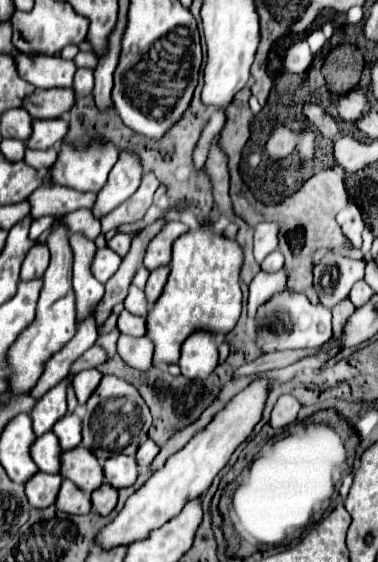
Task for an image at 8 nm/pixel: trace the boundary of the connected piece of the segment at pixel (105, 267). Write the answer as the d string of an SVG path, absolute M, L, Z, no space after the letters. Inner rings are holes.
M98 248L96 250L96 256L90 264L90 270L92 270L92 276L100 282L100 284L106 284L110 280L110 276L116 274L118 266L120 266L120 256L116 252L112 252L110 248Z

